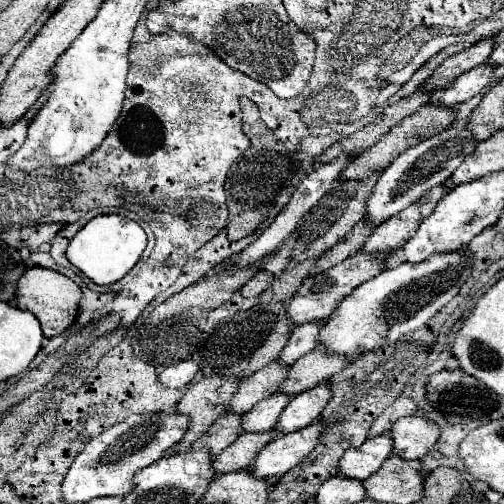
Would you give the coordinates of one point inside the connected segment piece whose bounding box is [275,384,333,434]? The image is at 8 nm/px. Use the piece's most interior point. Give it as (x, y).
(305, 408)

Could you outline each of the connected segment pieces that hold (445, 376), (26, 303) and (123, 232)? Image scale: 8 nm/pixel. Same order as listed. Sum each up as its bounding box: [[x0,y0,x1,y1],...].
[[427,370,499,424],[15,266,83,338],[67,216,147,284]]

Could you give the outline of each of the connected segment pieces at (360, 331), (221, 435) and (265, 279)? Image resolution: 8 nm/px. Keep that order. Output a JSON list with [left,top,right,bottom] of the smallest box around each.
[[319,250,473,356],[193,412,243,456],[241,270,273,298]]

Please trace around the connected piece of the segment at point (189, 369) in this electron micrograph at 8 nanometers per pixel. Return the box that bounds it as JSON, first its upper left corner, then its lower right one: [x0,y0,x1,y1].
[159,360,199,388]

